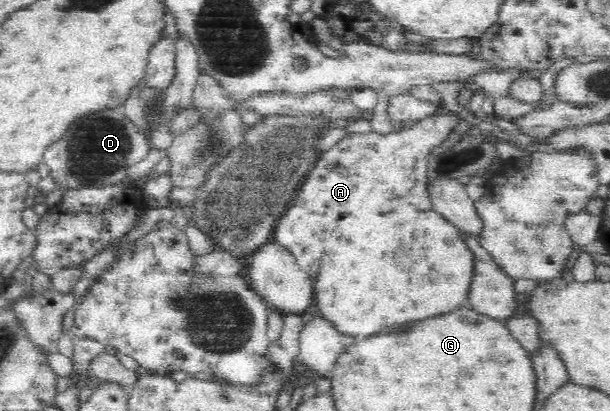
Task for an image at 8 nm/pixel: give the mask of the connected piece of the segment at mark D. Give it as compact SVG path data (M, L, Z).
M106 109L103 111L96 111L95 113L90 113L89 115L81 116L80 118L77 118L74 122L72 122L70 126L68 126L68 129L65 132L65 134L62 136L62 139L59 139L57 142L50 143L46 147L47 151L43 154L43 160L42 160L42 162L47 164L50 168L49 176L55 179L58 182L58 184L64 186L64 188L66 189L81 188L82 186L85 185L88 185L90 187L104 187L112 185L122 179L126 179L128 168L133 164L139 162L140 160L143 160L148 154L151 146L149 144L148 136L145 136L145 134L143 133L138 133L138 129L136 129L136 127L132 126L130 122L124 122L125 119L122 118L122 116L116 116L114 112L118 112L118 114L120 114L119 110L115 111L112 109Z

